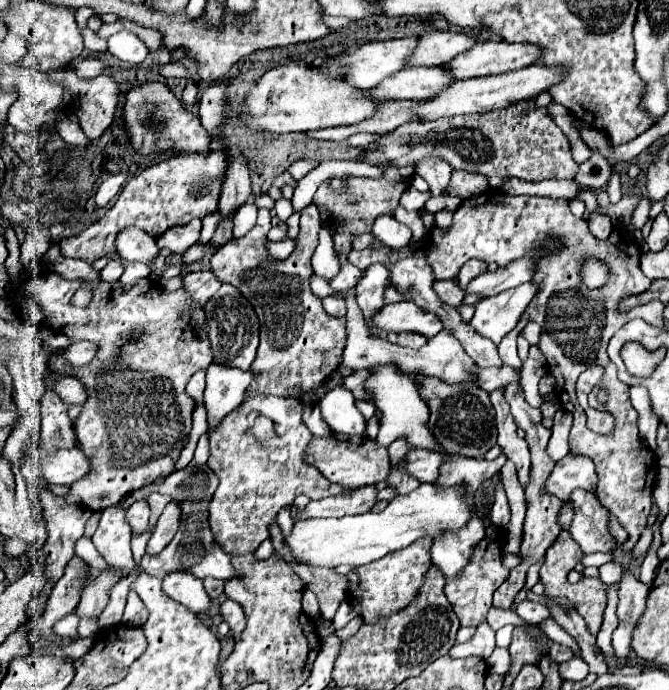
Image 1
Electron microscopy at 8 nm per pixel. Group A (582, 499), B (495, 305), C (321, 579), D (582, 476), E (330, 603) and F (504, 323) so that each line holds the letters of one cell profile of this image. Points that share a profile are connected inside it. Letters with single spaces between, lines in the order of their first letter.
A
B F
C E
D

